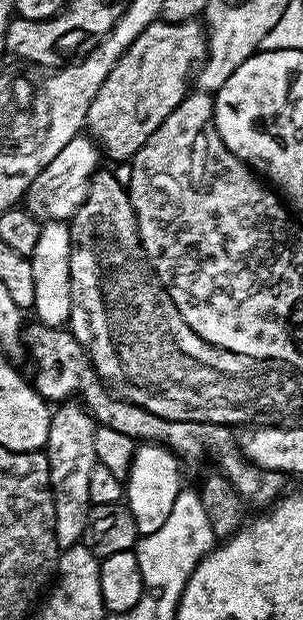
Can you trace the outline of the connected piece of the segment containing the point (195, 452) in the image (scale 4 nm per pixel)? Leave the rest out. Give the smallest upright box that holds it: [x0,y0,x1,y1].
[22,322,284,510]

